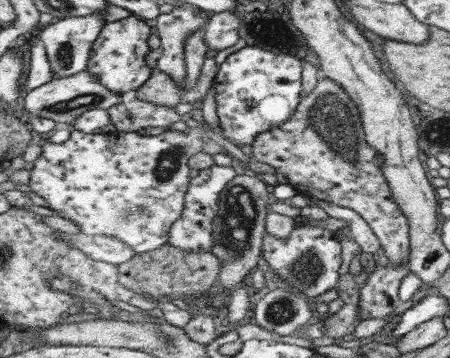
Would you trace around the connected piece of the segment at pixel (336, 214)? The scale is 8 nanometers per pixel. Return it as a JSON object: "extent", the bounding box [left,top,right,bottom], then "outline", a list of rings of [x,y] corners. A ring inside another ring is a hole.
{"extent":[316,200,380,254],"outline":[[[325,200],[316,201],[316,204],[317,207],[323,209],[332,218],[347,222],[347,227],[350,229],[350,236],[358,244],[361,252],[369,252],[371,254],[380,247],[376,236],[372,233],[367,223],[363,221],[363,218],[359,217],[359,214],[356,214],[349,208],[325,202]]]}

